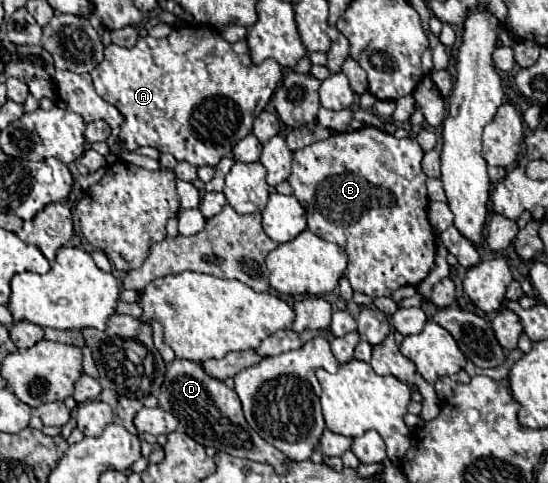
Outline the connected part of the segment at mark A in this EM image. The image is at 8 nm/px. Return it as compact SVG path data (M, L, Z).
M178 26L166 38L138 38L134 48L120 48L116 44L106 46L104 60L92 70L92 80L96 92L124 116L120 142L126 150L134 152L140 146L152 146L172 154L176 160L186 160L200 168L216 166L220 158L232 156L232 148L252 132L258 100L274 94L282 80L282 70L276 60L264 60L254 66L246 40L230 44L210 26Z

